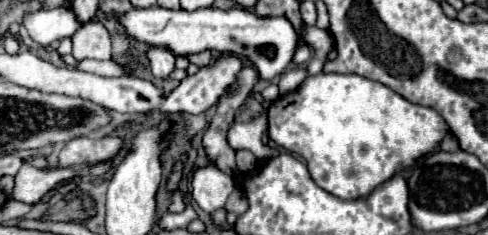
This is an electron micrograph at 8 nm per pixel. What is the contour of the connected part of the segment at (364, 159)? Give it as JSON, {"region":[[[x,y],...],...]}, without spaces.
{"region":[[[320,72],[308,76],[292,94],[268,108],[268,134],[278,146],[296,152],[308,162],[310,176],[322,190],[342,200],[358,200],[366,198],[366,194],[372,194],[382,182],[388,182],[394,174],[402,172],[404,164],[408,170],[418,158],[434,152],[448,134],[448,126],[438,112],[404,100],[380,82],[358,74]]]}

